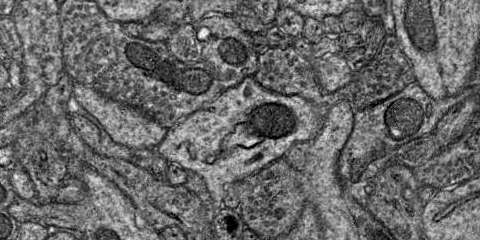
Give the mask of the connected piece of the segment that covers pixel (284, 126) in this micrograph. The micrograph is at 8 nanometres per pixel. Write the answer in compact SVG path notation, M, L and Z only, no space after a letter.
M248 76L169 128L156 151L169 163L179 164L204 179L216 215L225 208L223 199L232 184L284 157L292 144L312 141L320 132L323 120L311 101L299 95L271 91Z

